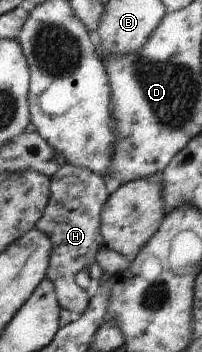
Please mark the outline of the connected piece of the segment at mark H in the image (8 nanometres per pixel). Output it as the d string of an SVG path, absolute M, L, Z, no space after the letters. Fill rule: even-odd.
M65 164L50 179L49 201L41 219L36 223L35 229L48 235L53 243L45 277L55 286L59 305L62 309L71 311L74 317L83 315L89 307L89 295L75 283L75 275L95 263L97 249L106 245L101 235L100 221L101 207L108 197L109 193L101 176L85 167Z

